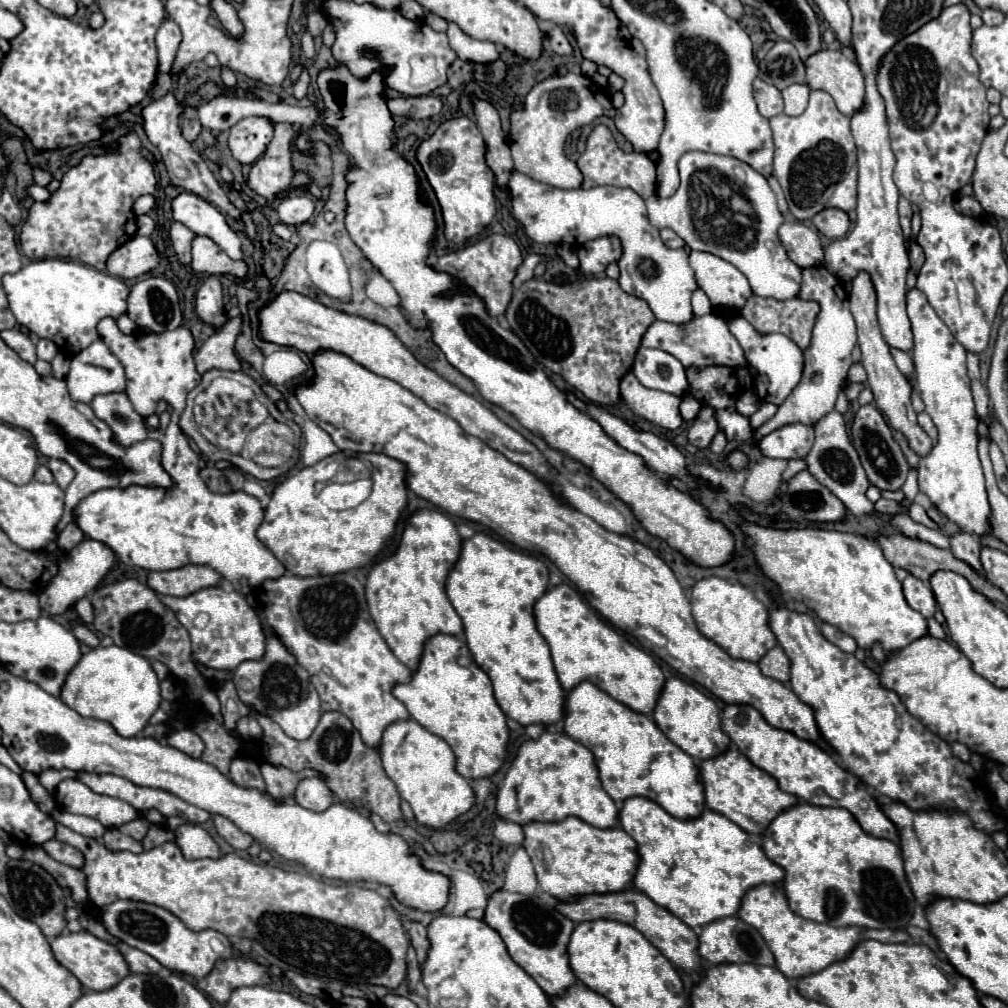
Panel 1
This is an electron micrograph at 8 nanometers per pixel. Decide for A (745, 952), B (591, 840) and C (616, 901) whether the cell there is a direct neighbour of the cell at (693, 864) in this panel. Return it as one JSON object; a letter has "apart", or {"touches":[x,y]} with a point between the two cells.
{"A":{"touches":[718,919]},"B":{"touches":[636,849]},"C":{"touches":[662,907]}}

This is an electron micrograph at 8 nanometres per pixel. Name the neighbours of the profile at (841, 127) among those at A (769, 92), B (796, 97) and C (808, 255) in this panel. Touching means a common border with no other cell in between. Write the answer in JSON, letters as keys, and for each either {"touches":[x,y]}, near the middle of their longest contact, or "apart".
{"A":{"touches":[776,115]},"B":{"touches":[805,108]},"C":{"touches":[801,220]}}

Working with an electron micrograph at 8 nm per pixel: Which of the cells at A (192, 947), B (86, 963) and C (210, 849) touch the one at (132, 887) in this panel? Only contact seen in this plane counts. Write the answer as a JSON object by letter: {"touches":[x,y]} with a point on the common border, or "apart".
{"A":{"touches":[171,913]},"B":"apart","C":{"touches":[195,858]}}

